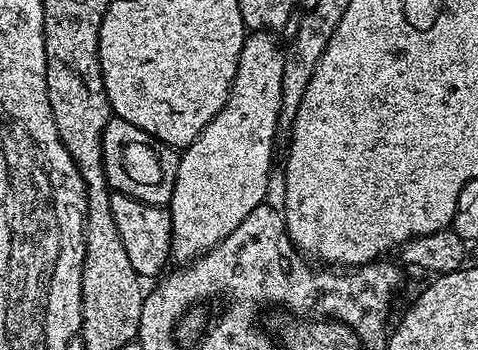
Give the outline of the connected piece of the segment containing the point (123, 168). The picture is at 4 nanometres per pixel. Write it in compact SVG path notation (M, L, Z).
M110 118L101 139L105 181L113 192L123 192L143 204L168 205L175 190L178 153L169 145L148 136L131 122Z

